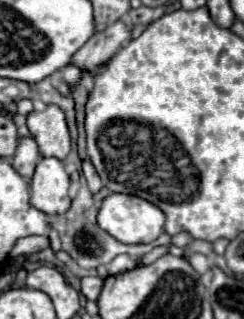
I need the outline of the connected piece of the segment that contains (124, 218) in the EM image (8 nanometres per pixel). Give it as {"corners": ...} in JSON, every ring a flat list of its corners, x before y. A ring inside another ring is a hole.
{"corners":[[112,193,102,201,98,225,120,243,152,243,164,231,164,213,136,195]]}

